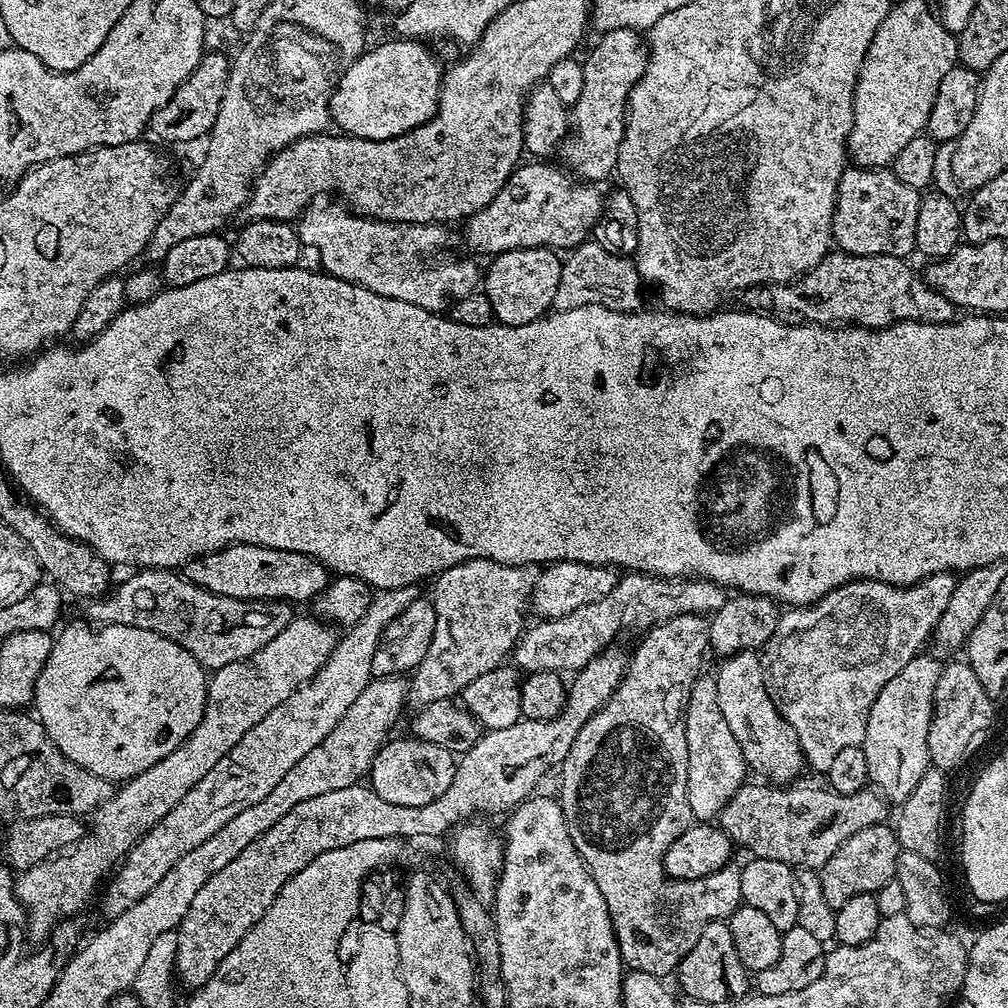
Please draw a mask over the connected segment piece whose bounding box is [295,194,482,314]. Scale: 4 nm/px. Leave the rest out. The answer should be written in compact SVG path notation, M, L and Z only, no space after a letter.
M328 194L313 196L312 203L300 213L295 225L303 247L313 248L320 255L319 267L329 276L441 314L447 313L455 300L481 287L482 268L475 264L475 259L463 260L444 252L448 232L443 223L373 220L331 199L335 200Z

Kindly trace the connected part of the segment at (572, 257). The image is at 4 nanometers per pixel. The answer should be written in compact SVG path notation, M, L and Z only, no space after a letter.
M585 242L576 245L565 256L568 257L560 268L556 289L552 292L551 307L555 311L572 310L587 304L602 304L620 311L631 311L641 307L640 271L627 255L611 252L607 246L599 242Z

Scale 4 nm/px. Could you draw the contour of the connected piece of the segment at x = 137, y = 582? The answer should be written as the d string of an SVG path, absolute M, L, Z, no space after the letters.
M145 568L133 572L129 580L87 605L87 619L96 626L138 626L162 634L162 638L170 638L170 642L186 649L205 670L230 666L230 662L254 655L266 642L278 638L294 615L293 605L283 600L257 603L253 612L235 612L230 598L197 588L176 570Z

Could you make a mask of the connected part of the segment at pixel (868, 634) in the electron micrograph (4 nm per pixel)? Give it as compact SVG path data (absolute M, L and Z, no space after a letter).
M939 572L927 576L917 584L884 584L881 580L851 580L848 584L830 590L815 604L792 606L776 621L774 634L762 649L766 665L768 693L776 703L784 720L794 726L807 767L827 773L830 762L841 750L861 746L866 738L866 718L874 698L910 662L921 655L923 646L936 631L942 610L950 603L957 577L953 573Z

